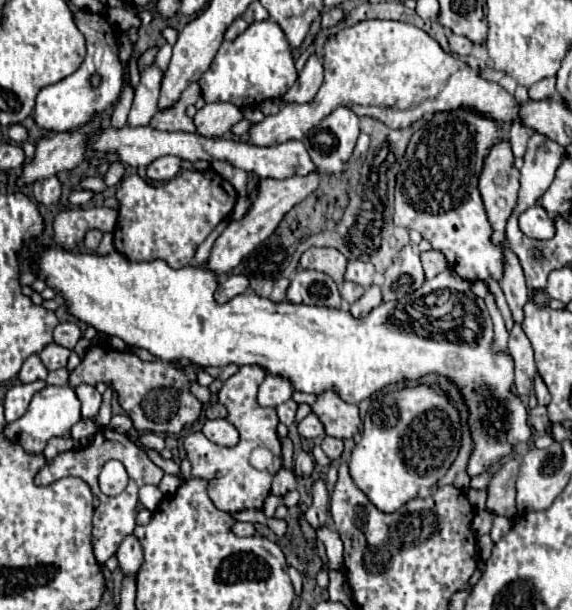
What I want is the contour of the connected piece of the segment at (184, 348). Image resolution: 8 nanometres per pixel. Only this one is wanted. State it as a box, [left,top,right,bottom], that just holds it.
[37,247,531,477]

